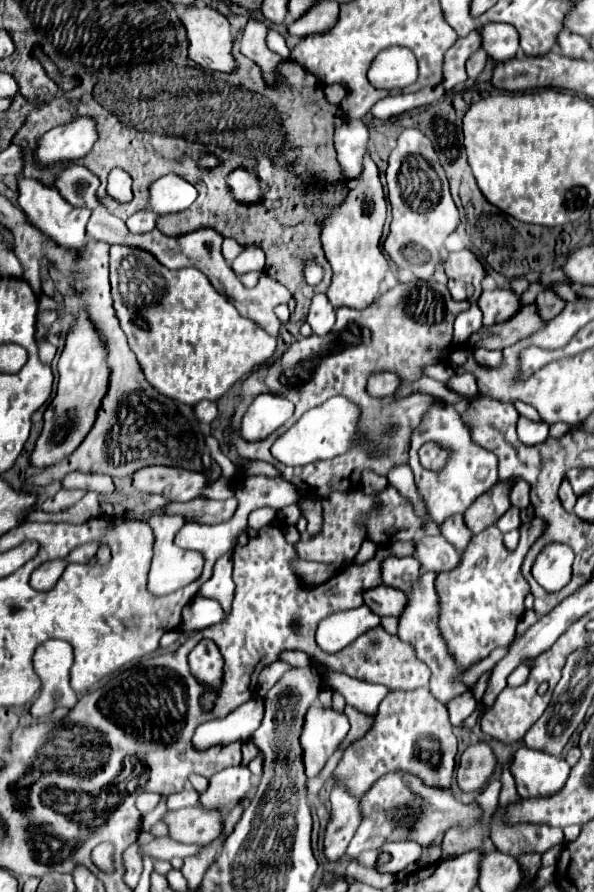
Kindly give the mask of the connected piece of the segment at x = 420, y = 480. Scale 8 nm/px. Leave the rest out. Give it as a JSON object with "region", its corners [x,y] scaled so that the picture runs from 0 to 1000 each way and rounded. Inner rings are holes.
{"region":[[[734,454],[714,465],[714,472],[694,485],[694,503],[687,521],[694,524],[707,555],[721,566],[721,577],[734,586],[747,586],[754,580],[785,573],[795,566],[795,562],[801,562],[801,557],[818,553],[838,539],[838,517],[832,517],[832,510],[825,506],[795,497],[791,483],[778,474],[778,467],[764,454],[747,456]],[[721,494],[734,494],[744,501],[761,501],[761,515],[741,530],[714,526],[704,517],[704,503]]]}

